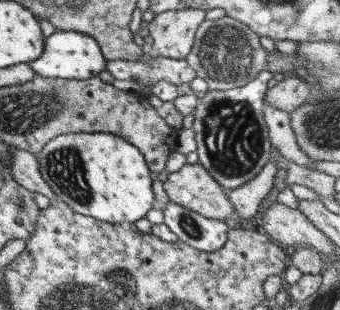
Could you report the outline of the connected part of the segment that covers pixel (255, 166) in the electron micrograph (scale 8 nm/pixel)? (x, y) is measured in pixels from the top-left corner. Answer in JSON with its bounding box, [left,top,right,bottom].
[191,70,272,192]

